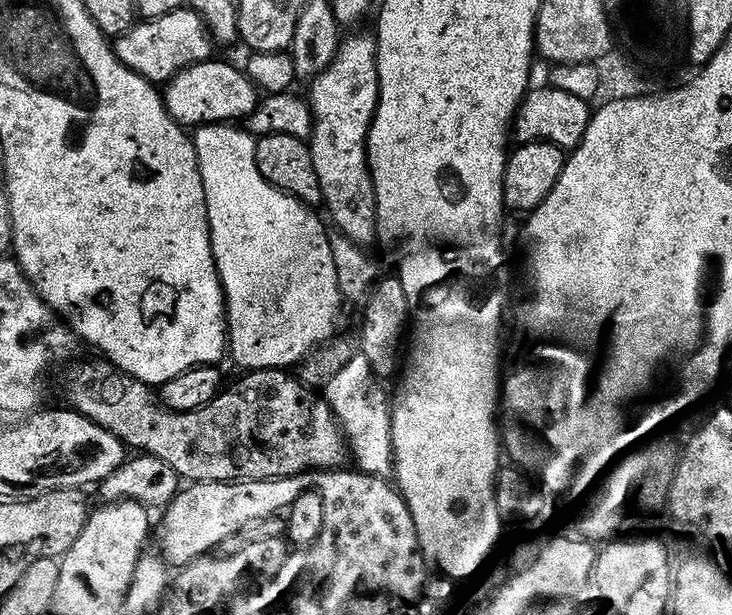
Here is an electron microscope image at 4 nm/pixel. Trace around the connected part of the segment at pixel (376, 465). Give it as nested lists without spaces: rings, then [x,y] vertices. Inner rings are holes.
[[[356,352],[344,366],[324,382],[322,398],[331,406],[332,412],[344,430],[349,453],[357,459],[355,467],[359,471],[388,478],[393,475],[396,465],[394,449],[392,449],[390,398],[381,384],[383,383],[376,376],[369,360]]]

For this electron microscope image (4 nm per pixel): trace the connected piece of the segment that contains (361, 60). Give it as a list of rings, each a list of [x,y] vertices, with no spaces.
[[[364,32],[353,36],[345,35],[340,41],[336,57],[317,76],[311,77],[312,84],[306,91],[308,105],[312,107],[312,134],[308,149],[314,158],[314,170],[318,170],[318,183],[324,195],[323,207],[328,207],[332,215],[335,231],[346,234],[355,244],[369,246],[376,244],[376,195],[372,185],[372,175],[368,169],[368,131],[378,106],[378,62],[376,61],[376,37]]]

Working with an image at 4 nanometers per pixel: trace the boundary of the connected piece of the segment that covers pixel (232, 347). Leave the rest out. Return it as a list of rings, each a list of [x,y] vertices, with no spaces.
[[[225,122],[222,124],[201,124],[195,129],[192,136],[192,144],[196,147],[196,157],[198,158],[198,170],[202,174],[202,186],[204,187],[204,197],[206,198],[206,214],[208,215],[208,229],[210,230],[210,242],[212,243],[212,253],[214,254],[214,262],[216,263],[216,269],[220,275],[220,285],[224,288],[224,295],[226,297],[226,307],[230,313],[230,335],[228,343],[226,345],[227,351],[230,356],[233,356],[238,363],[241,364],[241,369],[251,370],[254,368],[283,368],[287,369],[288,364],[299,365],[301,361],[305,359],[308,353],[311,353],[318,345],[322,344],[328,337],[333,335],[332,327],[336,324],[336,315],[340,312],[340,300],[342,301],[342,293],[340,290],[340,283],[338,282],[338,274],[336,273],[336,267],[334,266],[334,254],[330,250],[330,242],[328,241],[329,229],[324,228],[324,224],[315,216],[313,209],[309,205],[304,204],[301,200],[296,200],[290,194],[286,194],[282,190],[278,190],[270,182],[266,182],[266,178],[262,178],[262,174],[258,170],[258,166],[254,162],[254,146],[256,141],[251,132],[245,130],[240,126],[233,126],[231,123]]]

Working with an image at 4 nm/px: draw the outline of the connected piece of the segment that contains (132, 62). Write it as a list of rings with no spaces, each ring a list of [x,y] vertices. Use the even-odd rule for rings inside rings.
[[[187,6],[175,8],[161,16],[141,19],[114,40],[116,57],[130,70],[134,70],[134,74],[157,86],[163,85],[186,66],[213,59],[212,48],[212,33],[200,15]]]

